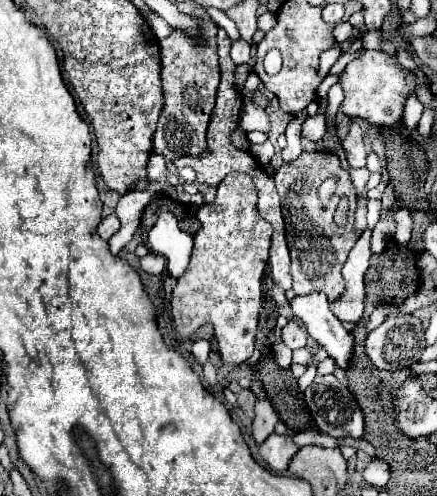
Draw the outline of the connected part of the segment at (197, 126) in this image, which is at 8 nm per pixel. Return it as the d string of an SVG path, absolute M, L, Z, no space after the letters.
M200 20L204 22L204 32L206 32L206 44L202 48L198 48L198 44L194 40L190 40L182 30L174 30L172 36L168 36L166 40L160 42L160 58L162 58L162 88L164 88L164 98L166 98L166 106L160 114L160 120L158 120L158 128L154 132L154 152L164 156L168 162L180 158L180 156L198 156L202 154L202 150L206 150L206 128L208 128L208 120L210 120L210 112L214 108L214 102L216 102L216 90L218 90L218 82L220 82L220 70L218 70L218 54L216 54L216 30L218 26L214 22L206 22L206 20Z

